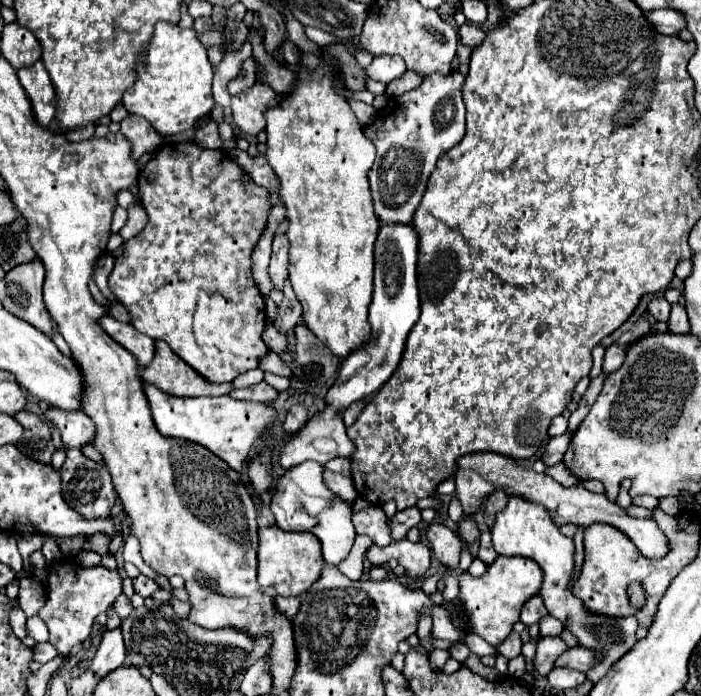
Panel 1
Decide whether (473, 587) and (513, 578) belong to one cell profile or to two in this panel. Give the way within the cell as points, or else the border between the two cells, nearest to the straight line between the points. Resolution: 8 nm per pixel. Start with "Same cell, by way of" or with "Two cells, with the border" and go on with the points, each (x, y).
Same cell, by way of (493, 588)

